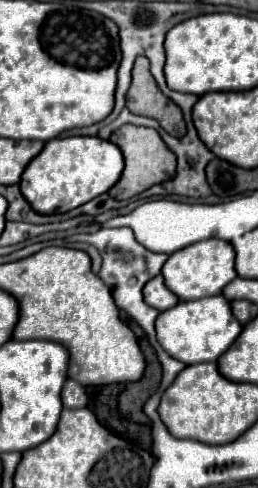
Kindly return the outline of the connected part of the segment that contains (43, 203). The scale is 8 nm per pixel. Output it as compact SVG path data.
M98 136L54 138L44 144L38 156L30 160L20 178L20 192L40 214L68 212L104 194L114 186L124 170L124 158L116 144Z

